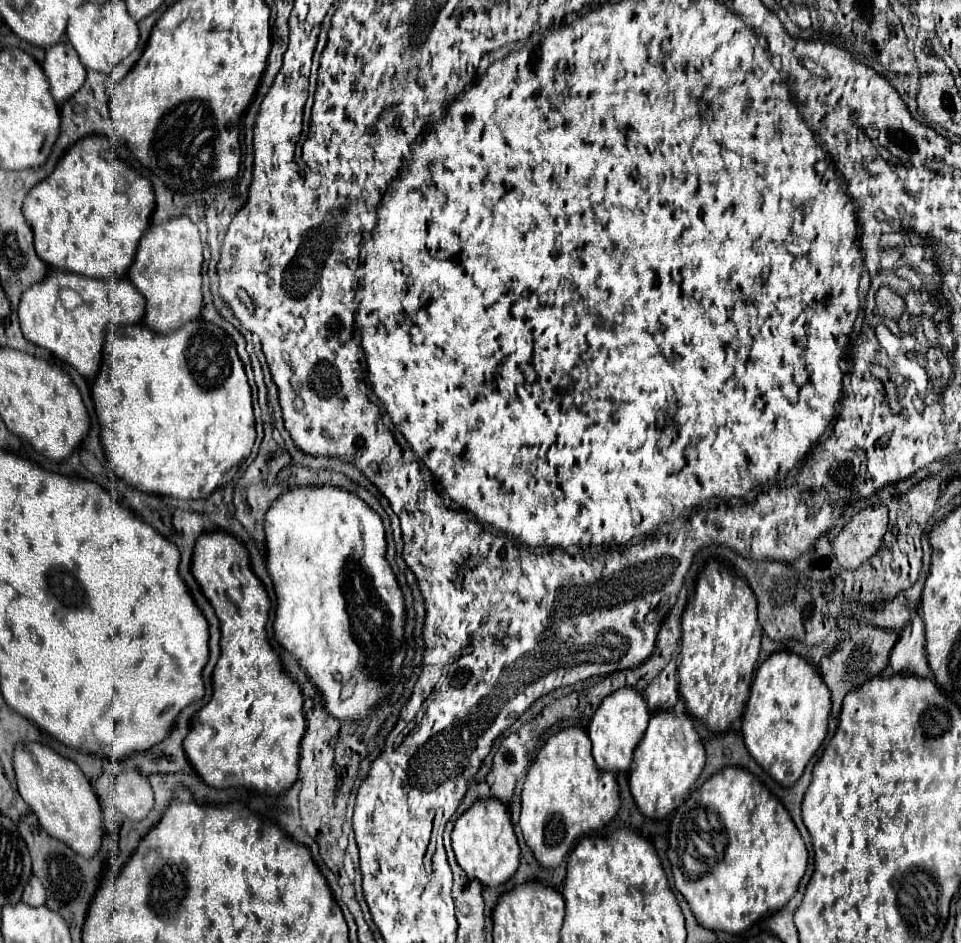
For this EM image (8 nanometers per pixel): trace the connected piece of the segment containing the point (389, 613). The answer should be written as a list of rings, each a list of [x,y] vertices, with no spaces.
[[[333,485],[291,487],[265,513],[267,573],[277,595],[275,639],[301,663],[311,683],[323,693],[325,709],[337,719],[363,719],[379,697],[397,683],[403,665],[405,605],[385,561],[381,517],[355,493]]]

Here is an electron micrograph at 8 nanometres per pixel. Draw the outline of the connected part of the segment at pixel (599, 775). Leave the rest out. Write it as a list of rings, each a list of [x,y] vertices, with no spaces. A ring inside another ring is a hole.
[[[569,727],[551,735],[529,767],[521,791],[519,827],[535,859],[545,869],[555,869],[583,835],[607,825],[617,809],[619,789],[615,773],[597,769],[587,733],[579,727]]]

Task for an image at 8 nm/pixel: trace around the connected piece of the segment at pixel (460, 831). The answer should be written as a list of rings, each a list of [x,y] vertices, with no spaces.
[[[479,799],[475,801],[453,825],[451,833],[453,851],[457,863],[469,879],[477,879],[487,887],[497,887],[505,883],[519,867],[519,845],[517,835],[511,825],[511,815],[505,803],[499,799]]]

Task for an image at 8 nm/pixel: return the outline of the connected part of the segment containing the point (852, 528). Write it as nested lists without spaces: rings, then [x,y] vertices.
[[[877,503],[853,515],[833,541],[833,555],[843,569],[857,569],[881,547],[887,531],[887,507]]]

